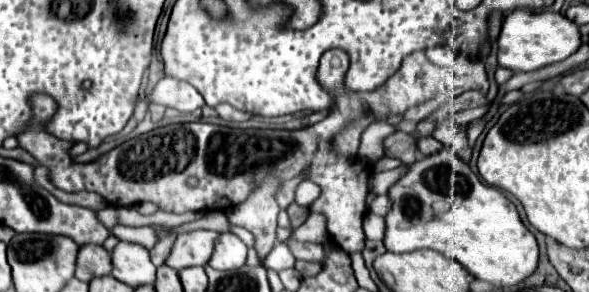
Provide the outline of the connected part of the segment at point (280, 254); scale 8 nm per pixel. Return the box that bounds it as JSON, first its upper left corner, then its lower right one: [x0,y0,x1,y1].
[265,243,295,271]

